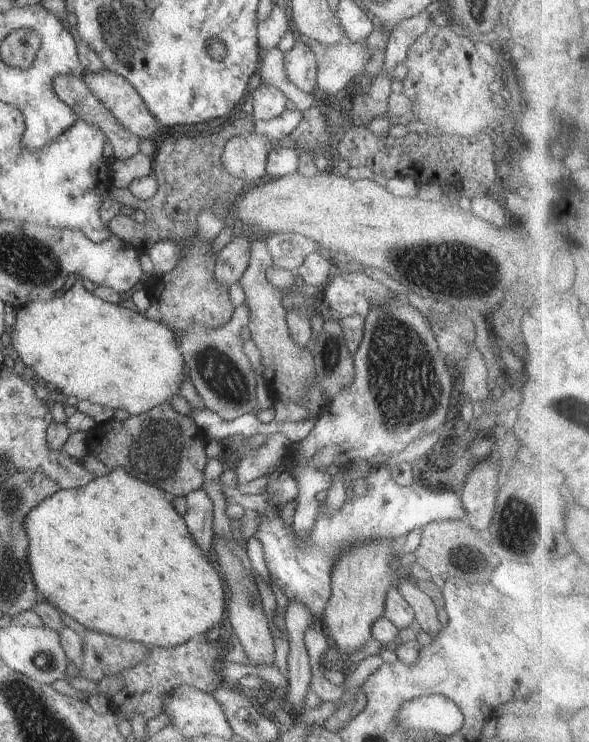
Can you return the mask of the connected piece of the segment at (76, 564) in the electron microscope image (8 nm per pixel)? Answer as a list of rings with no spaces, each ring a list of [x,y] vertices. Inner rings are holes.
[[[115,468],[110,474],[96,477],[79,488],[60,489],[52,496],[32,507],[23,522],[27,534],[27,559],[36,587],[36,592],[45,602],[80,622],[88,631],[104,633],[127,641],[136,641],[147,647],[175,647],[198,635],[206,635],[214,626],[224,626],[226,622],[227,592],[218,566],[208,559],[203,550],[195,543],[189,533],[184,517],[178,514],[171,502],[164,500],[164,492],[153,484],[127,473],[123,468]]]

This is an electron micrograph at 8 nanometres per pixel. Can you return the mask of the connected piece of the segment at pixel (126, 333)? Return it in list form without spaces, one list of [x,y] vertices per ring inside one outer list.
[[[80,283],[71,285],[71,287],[65,290],[60,297],[54,297],[47,301],[32,301],[17,309],[16,322],[12,326],[11,335],[12,346],[14,346],[14,350],[18,352],[20,360],[24,362],[26,367],[30,367],[36,372],[39,382],[52,388],[54,393],[61,399],[74,396],[74,398],[79,398],[80,401],[90,401],[92,404],[97,404],[114,410],[118,408],[120,408],[120,410],[126,410],[130,415],[139,415],[140,413],[154,408],[161,402],[170,402],[174,394],[180,395],[179,384],[183,381],[183,378],[188,375],[188,370],[186,370],[185,360],[177,341],[178,338],[176,334],[174,334],[174,332],[172,332],[164,323],[146,318],[141,311],[135,312],[124,306],[106,302],[105,300],[94,296],[94,293],[89,292],[84,288],[84,285]]]

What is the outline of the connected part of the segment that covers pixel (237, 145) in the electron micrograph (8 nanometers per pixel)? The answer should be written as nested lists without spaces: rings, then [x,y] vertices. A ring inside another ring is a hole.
[[[255,133],[232,137],[222,151],[223,165],[232,176],[250,185],[267,173],[267,158],[272,144],[274,141],[267,136]]]

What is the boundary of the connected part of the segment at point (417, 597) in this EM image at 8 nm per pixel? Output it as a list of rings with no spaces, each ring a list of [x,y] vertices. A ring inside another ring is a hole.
[[[398,578],[398,582],[396,587],[414,611],[414,624],[419,627],[420,632],[424,631],[426,634],[436,638],[443,629],[442,624],[438,621],[437,606],[434,605],[430,596],[426,595],[421,589],[418,589],[414,580]]]

